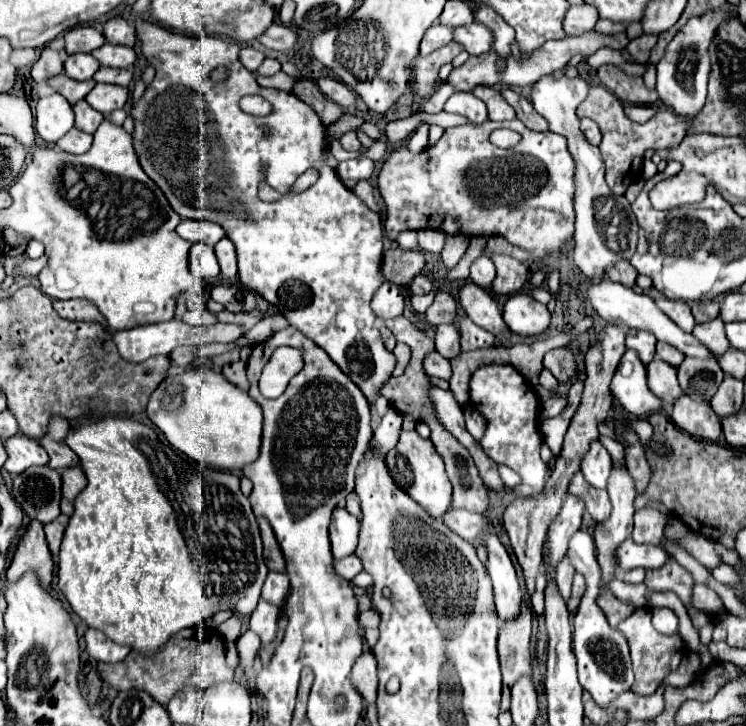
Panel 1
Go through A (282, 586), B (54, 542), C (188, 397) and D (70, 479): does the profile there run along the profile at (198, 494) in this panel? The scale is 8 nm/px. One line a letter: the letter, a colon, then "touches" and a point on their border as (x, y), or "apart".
A: touches (262, 584)
B: touches (62, 537)
C: touches (174, 448)
D: touches (82, 490)

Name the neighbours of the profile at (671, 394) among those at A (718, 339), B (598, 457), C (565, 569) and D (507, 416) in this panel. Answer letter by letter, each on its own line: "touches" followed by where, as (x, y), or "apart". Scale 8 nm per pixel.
A: apart
B: apart
C: apart
D: apart

